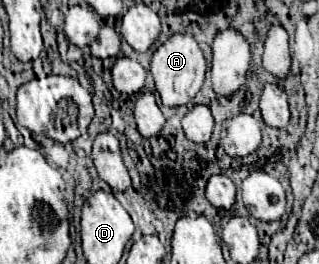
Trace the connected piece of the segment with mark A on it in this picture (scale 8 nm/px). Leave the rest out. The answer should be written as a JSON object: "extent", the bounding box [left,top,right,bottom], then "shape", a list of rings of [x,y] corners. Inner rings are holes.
{"extent":[151,35,205,107],"shape":[[[173,35],[169,41],[165,41],[151,59],[151,75],[155,79],[155,87],[161,95],[161,101],[165,107],[179,107],[193,101],[197,91],[201,89],[205,81],[205,57],[197,45],[197,41],[191,35]]]}

